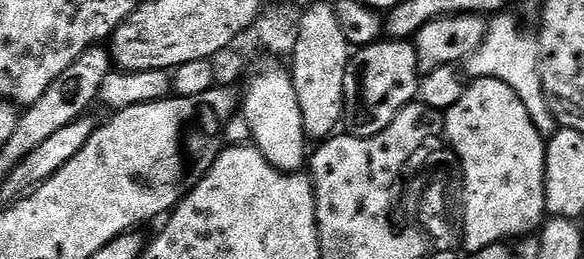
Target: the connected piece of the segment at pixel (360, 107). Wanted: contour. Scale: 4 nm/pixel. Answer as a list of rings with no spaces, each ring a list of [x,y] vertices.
[[[379,39],[370,45],[363,45],[351,56],[346,74],[344,75],[344,99],[346,100],[346,116],[344,129],[352,137],[375,137],[380,135],[400,115],[406,105],[411,104],[418,97],[418,60],[413,44],[409,40],[396,41],[393,39]]]

